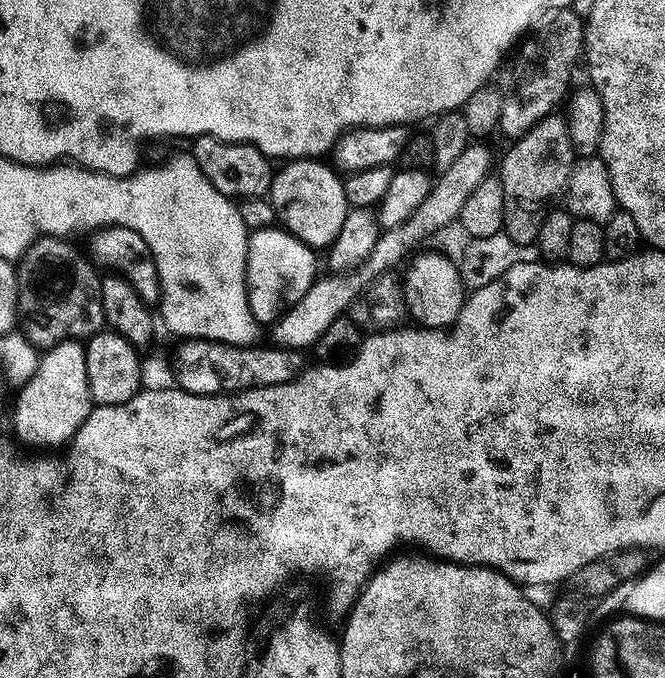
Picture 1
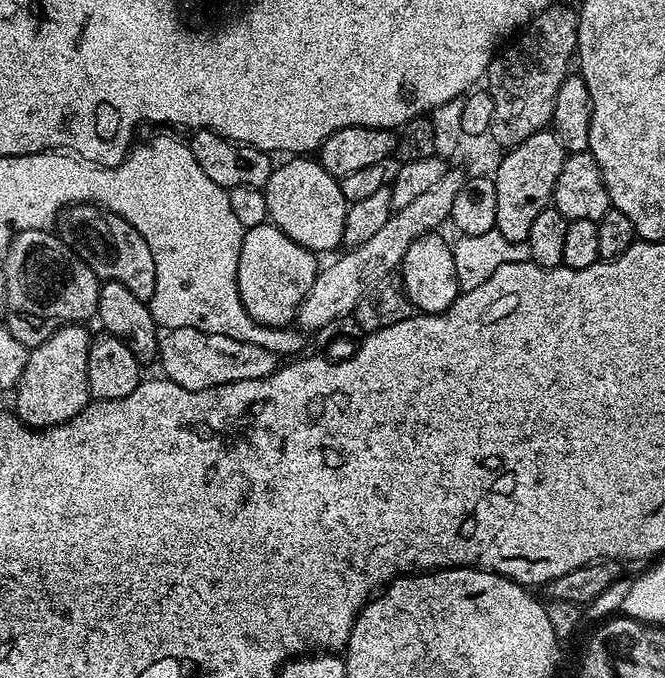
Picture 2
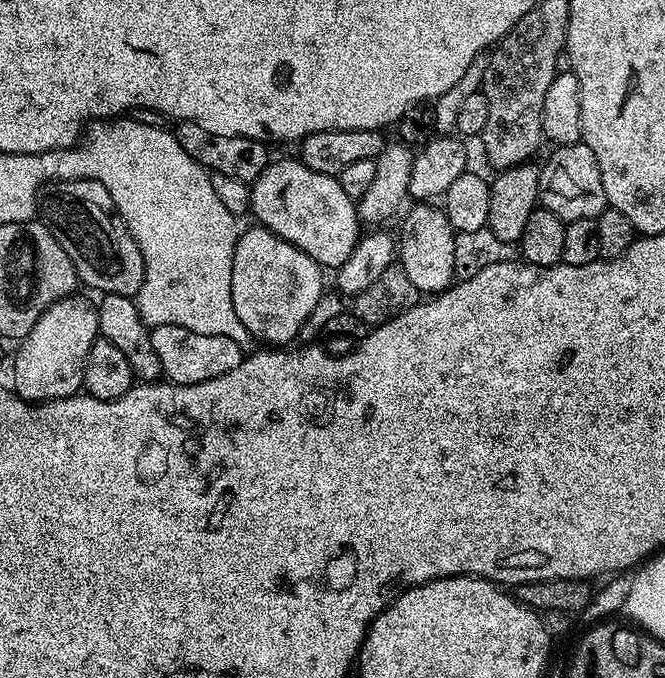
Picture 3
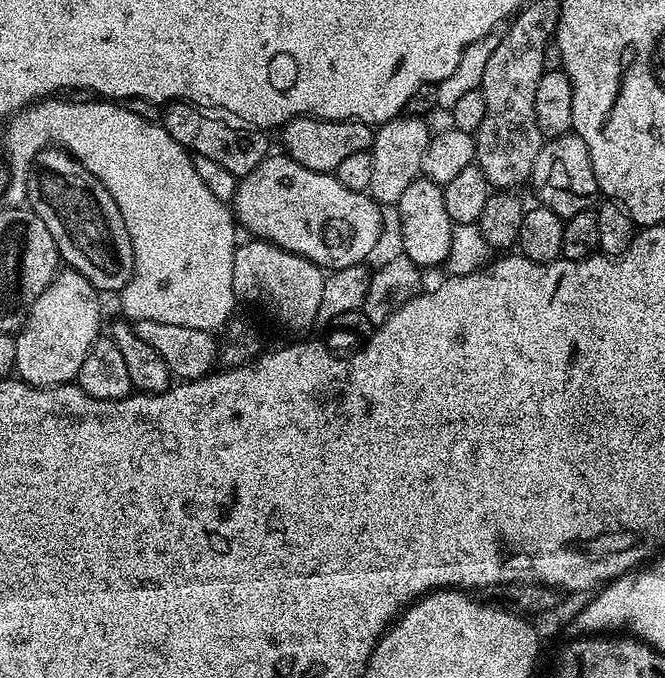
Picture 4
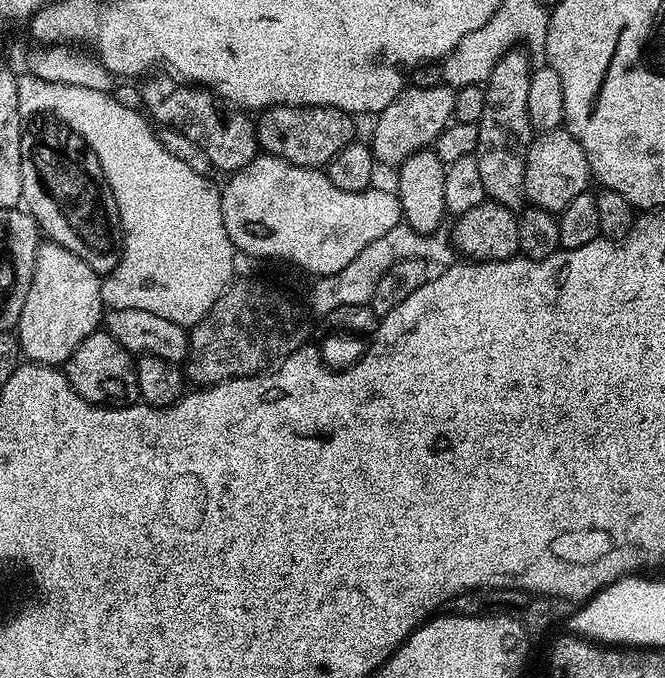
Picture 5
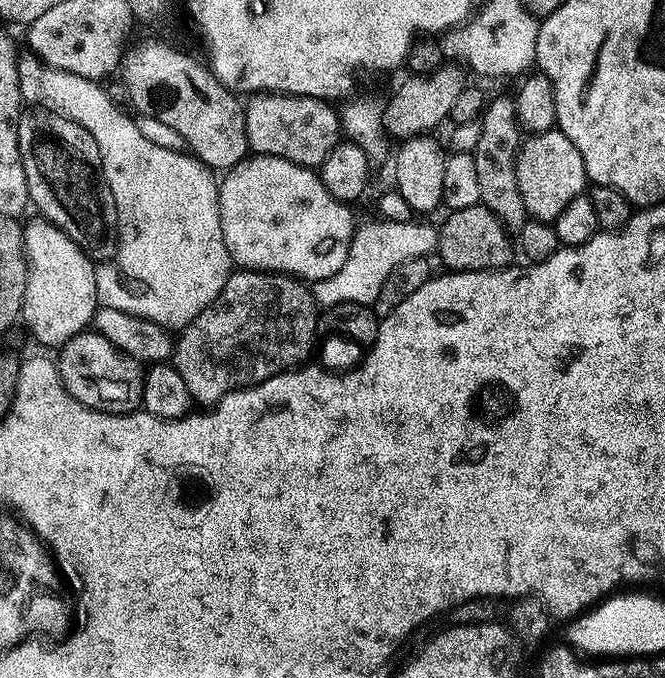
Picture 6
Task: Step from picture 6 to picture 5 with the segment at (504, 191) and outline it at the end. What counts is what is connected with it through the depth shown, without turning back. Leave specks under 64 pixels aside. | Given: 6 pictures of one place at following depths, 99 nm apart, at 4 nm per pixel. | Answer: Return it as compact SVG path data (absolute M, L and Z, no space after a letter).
M520 46L510 49L502 54L502 58L498 58L498 66L494 66L484 88L486 110L482 110L477 130L478 140L474 155L478 162L478 175L482 177L485 197L513 210L523 209L526 204L526 158L528 147L534 139L534 129L526 110L526 93L530 90L533 67L527 51Z

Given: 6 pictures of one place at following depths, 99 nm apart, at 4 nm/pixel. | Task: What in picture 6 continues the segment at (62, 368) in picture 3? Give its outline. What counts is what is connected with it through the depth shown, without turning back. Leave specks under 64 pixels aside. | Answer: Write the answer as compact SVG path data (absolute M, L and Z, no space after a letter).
M43 218L23 225L24 251L28 258L28 281L22 324L40 344L59 349L95 321L97 265L58 226Z

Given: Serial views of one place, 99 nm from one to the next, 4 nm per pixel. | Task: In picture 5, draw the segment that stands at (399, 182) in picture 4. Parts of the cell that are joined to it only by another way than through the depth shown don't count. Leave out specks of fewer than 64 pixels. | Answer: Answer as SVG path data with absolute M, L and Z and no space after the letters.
M447 86L432 89L405 87L394 98L394 102L390 102L390 106L386 106L386 110L382 110L375 117L376 125L372 128L372 140L370 139L373 157L381 165L399 166L415 152L425 151L429 146L435 145L440 132L453 119L455 97L455 91Z

